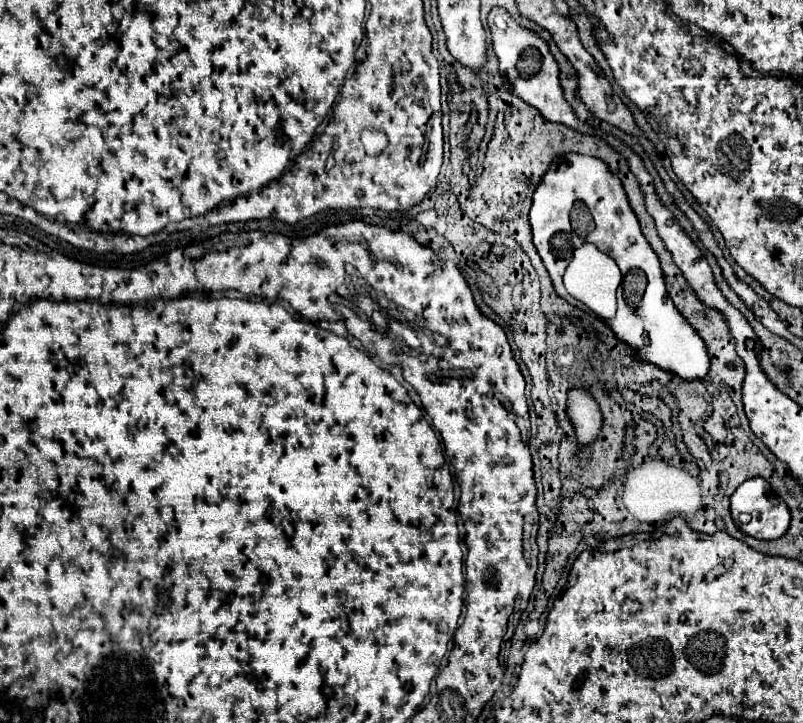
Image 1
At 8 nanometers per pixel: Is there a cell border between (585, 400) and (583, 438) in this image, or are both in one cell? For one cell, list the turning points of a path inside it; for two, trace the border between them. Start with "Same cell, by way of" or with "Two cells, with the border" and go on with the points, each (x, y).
Same cell, by way of (586, 419)

